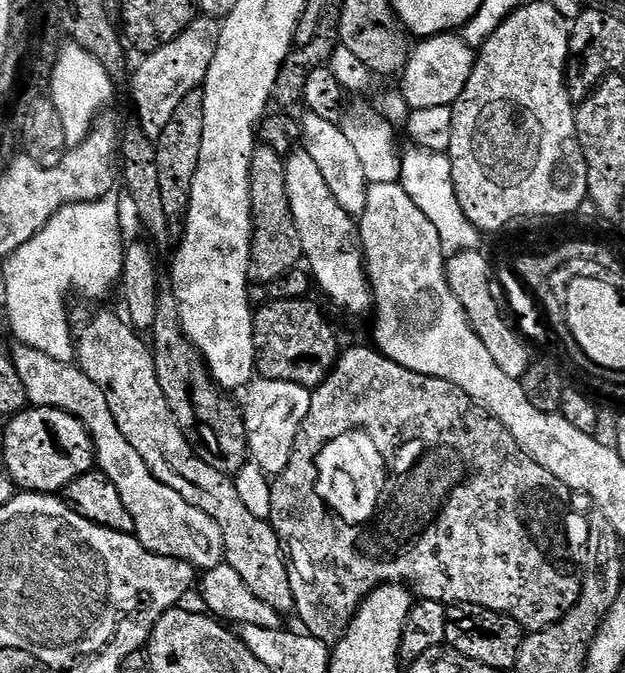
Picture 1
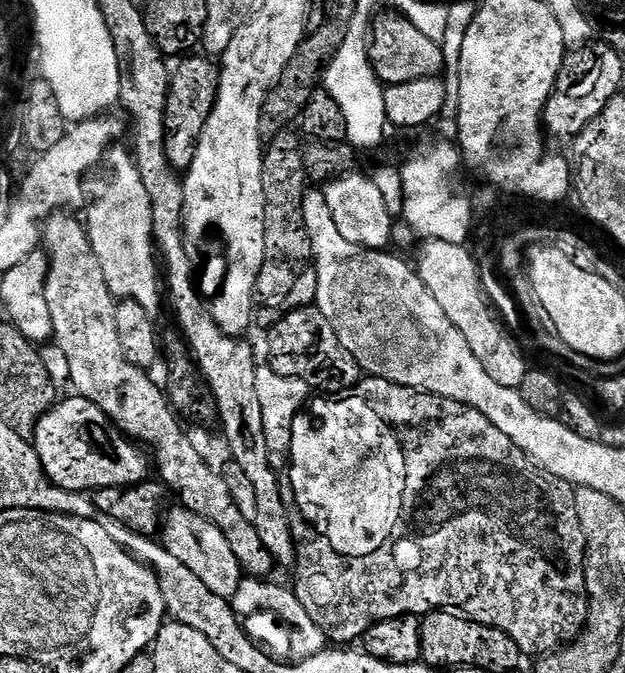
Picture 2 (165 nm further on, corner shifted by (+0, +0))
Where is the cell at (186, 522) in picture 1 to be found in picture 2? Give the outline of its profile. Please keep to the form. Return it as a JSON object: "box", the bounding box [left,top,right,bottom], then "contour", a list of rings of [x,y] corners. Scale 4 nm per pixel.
{"box":[162,506,246,601],"contour":[[[176,506],[171,512],[172,509],[162,520],[164,548],[170,550],[170,554],[174,554],[178,562],[182,562],[182,566],[188,567],[194,575],[202,578],[202,582],[206,582],[206,586],[210,586],[214,594],[231,601],[240,581],[245,579],[246,573],[240,567],[238,558],[234,558],[234,550],[230,550],[230,545],[226,542],[226,534],[222,534],[222,530],[214,526],[214,522],[194,514],[189,508]]]}

